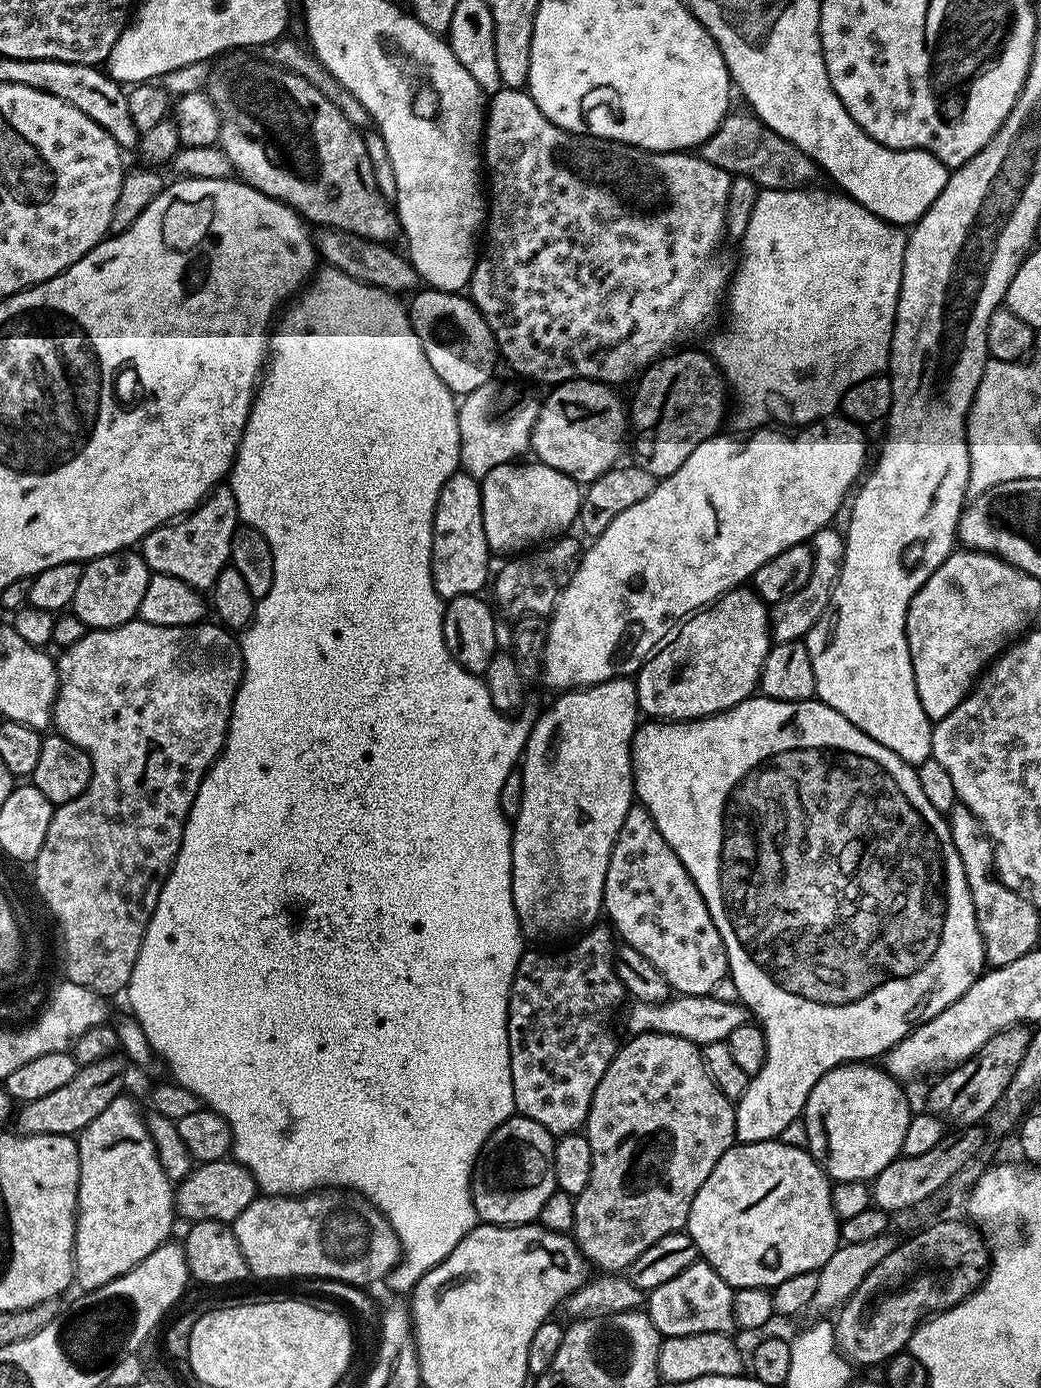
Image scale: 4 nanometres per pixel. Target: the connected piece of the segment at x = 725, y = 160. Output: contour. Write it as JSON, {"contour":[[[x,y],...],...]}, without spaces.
{"contour":[[[733,111],[724,117],[724,121],[706,138],[706,142],[700,145],[698,155],[706,162],[726,170],[732,176],[745,176],[759,184],[761,189],[773,188],[774,190],[790,190],[791,188],[803,188],[811,185],[818,169],[814,161],[798,146],[786,142],[774,130],[770,130],[760,120],[751,114]]]}

